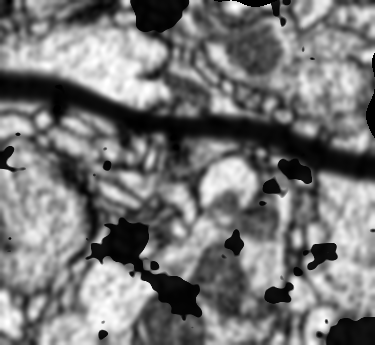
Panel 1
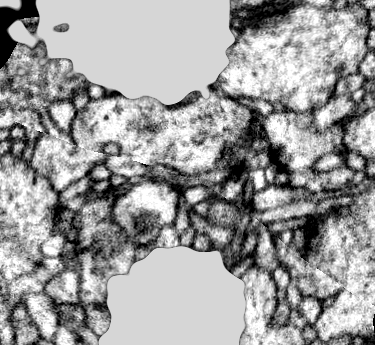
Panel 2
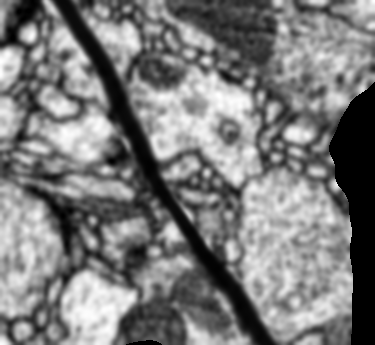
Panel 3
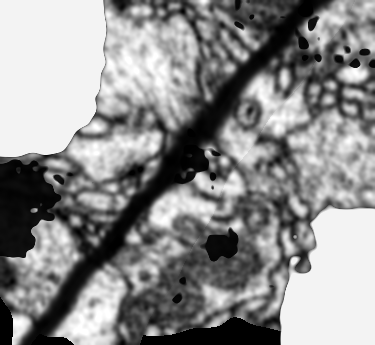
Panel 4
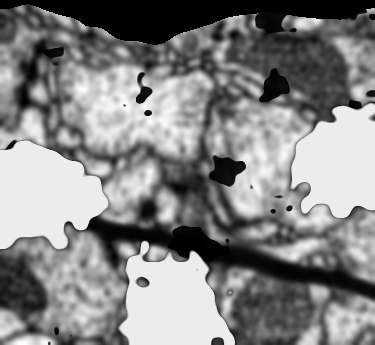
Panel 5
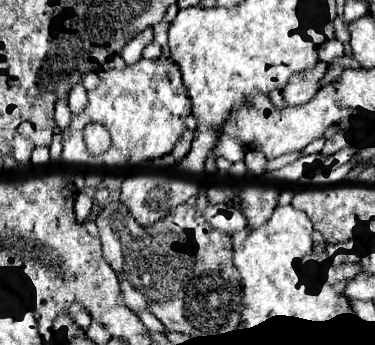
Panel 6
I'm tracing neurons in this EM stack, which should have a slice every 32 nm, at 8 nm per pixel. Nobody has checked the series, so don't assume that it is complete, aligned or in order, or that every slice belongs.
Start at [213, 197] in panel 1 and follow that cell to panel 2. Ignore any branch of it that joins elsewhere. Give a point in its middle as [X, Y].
[148, 204]

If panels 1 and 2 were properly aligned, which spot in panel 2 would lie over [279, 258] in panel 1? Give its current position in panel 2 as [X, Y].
[87, 266]

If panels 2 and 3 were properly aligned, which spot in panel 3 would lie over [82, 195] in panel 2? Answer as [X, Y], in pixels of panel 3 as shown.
[219, 198]

